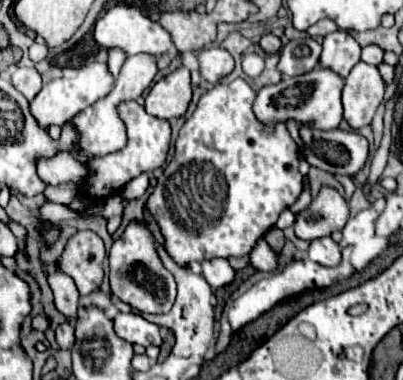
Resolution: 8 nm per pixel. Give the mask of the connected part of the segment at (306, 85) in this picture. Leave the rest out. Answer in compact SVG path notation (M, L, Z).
M315 67L305 75L283 77L279 83L259 89L253 103L253 113L263 125L287 123L291 119L299 125L315 125L315 129L331 131L337 129L341 123L341 87L343 79L339 75L335 75L329 69Z

